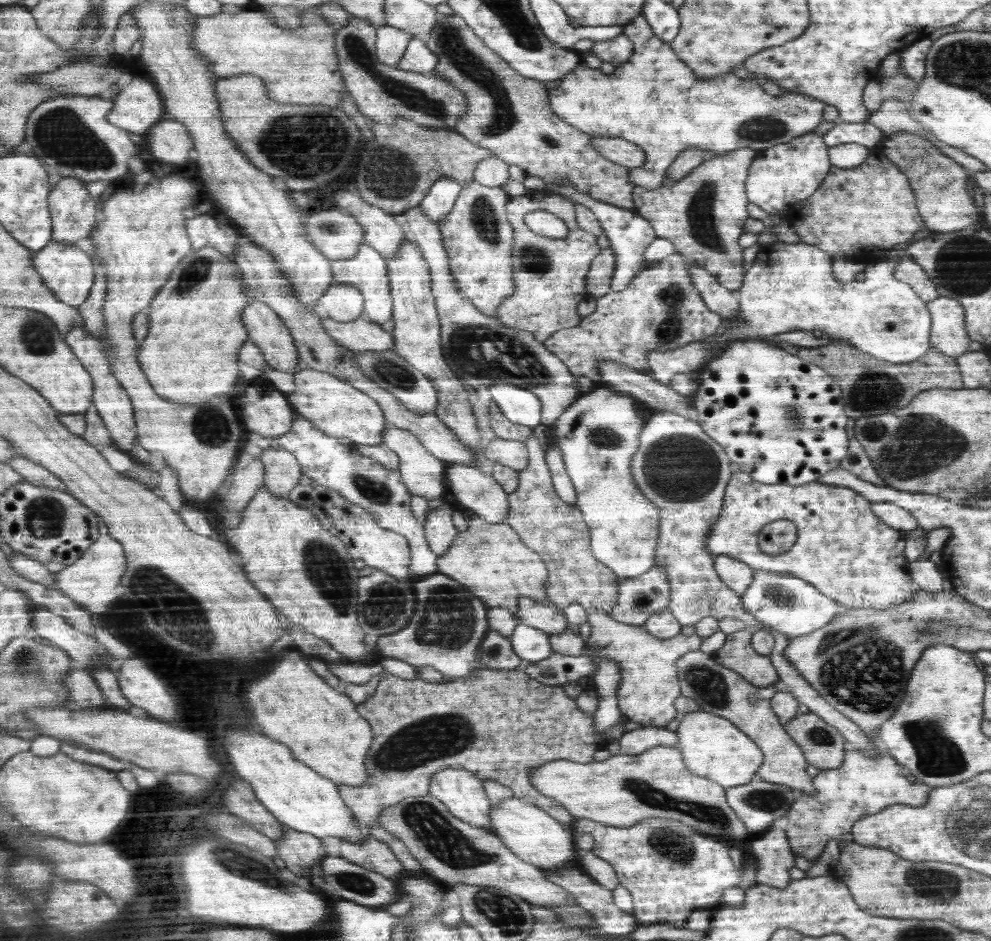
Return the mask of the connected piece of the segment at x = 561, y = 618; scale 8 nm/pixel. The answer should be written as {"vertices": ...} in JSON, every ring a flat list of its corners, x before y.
{"vertices":[[530,597,519,598,518,613,514,614,518,623,524,623,539,628,549,635,563,633,564,629,572,628,573,625,567,622,564,613,560,613,555,605,542,603]]}

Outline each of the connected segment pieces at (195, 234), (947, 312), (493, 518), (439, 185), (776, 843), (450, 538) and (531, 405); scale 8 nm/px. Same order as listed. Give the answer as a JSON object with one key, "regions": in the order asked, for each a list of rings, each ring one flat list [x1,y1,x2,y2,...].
{"regions":[[[198,214,188,222,188,230,192,237,193,251,200,251,208,246,224,252,224,255,236,259,236,243,240,237,240,229,234,226,232,234,226,234,220,226,220,220,210,214]],[[939,296,928,302,927,306,933,321,931,346,955,359,968,352,970,335,964,330,965,307,958,299]],[[455,463,450,466,448,486,459,504,489,523,505,522,509,513,507,493,494,477,482,473,476,466]],[[440,178,432,186,427,197,423,199,420,210,426,218,430,218,430,222,434,222,436,226,439,226,440,222,452,212,454,204,461,193,461,183,454,182,452,178]],[[773,828,753,837,748,843,758,863,755,873,757,883,787,888,792,882,788,870,794,868,794,856,786,830]],[[443,506,430,510,422,524,425,529,427,541,433,551,439,556,448,552,454,544,455,538,459,536,452,524,452,510]],[[501,380,488,389,493,401,512,423,534,429,543,422,542,403,532,391]]]}

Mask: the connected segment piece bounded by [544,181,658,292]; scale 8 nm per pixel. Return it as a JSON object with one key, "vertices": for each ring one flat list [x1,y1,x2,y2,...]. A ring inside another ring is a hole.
{"vertices":[[564,181,546,183,544,191,550,195,556,195,557,193,557,195,570,198,570,201,580,202,596,215,601,230,610,242,610,249,614,249,614,255,616,255,616,268,612,275,611,290,614,292,624,290,630,284,630,281,634,280,639,272,644,269,643,255,646,253,647,247,658,236,651,223,633,210,622,210,605,202,592,201,592,198,586,196,586,194,576,191,574,184,570,181,568,183,564,183]]}

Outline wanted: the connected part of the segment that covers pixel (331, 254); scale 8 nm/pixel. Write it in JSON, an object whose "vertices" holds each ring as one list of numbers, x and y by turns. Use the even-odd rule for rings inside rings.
{"vertices":[[345,209,315,210,309,213,307,220,307,238,333,262,356,256,364,244,362,227]]}

